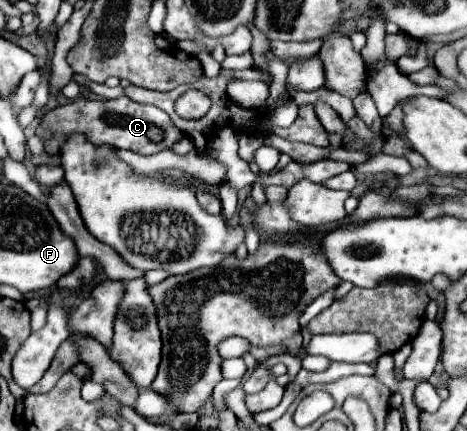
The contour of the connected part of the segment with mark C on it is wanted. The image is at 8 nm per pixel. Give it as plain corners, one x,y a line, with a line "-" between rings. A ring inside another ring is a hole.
79,97
67,105
59,105
51,109
49,113
45,113
41,119
41,125
53,133
53,139
45,141
45,151
49,155
59,153
59,147
63,145
69,133
83,133
87,135
89,141
93,141
93,145
109,143
117,149
129,149
141,155
155,155
159,151
171,149
173,143
177,143
183,137
183,133
173,125
173,121
169,119
165,111
151,105
139,105
131,101
129,97
119,97
113,101
107,101
107,99
91,101
91,99

